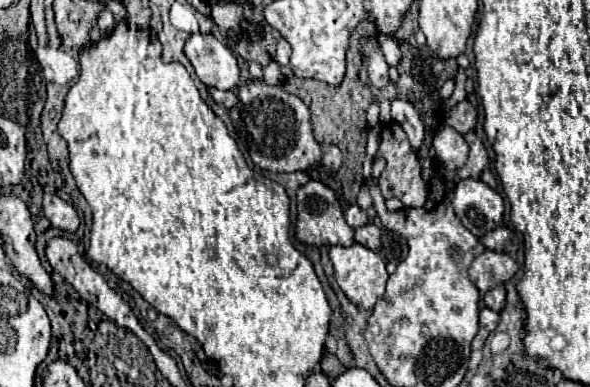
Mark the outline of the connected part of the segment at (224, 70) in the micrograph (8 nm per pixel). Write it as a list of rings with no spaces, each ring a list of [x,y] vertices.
[[[190,35],[184,45],[184,55],[190,59],[198,79],[222,91],[234,89],[240,81],[236,57],[212,35]]]

